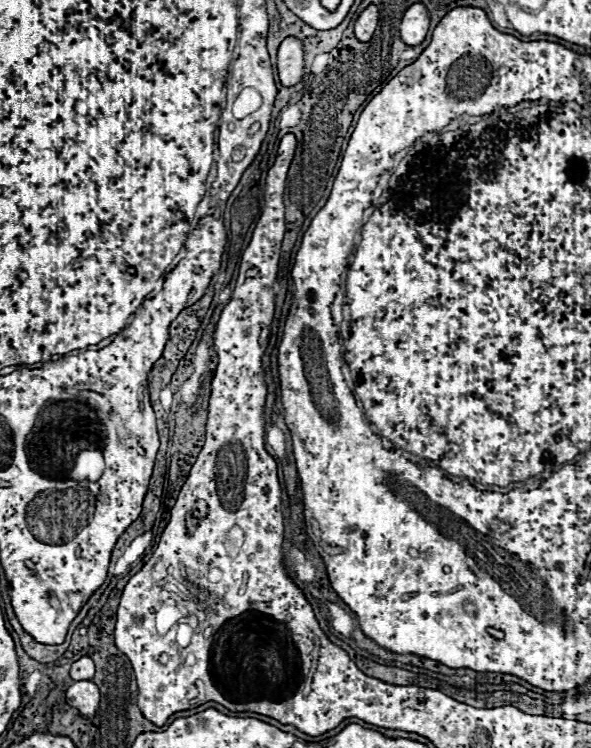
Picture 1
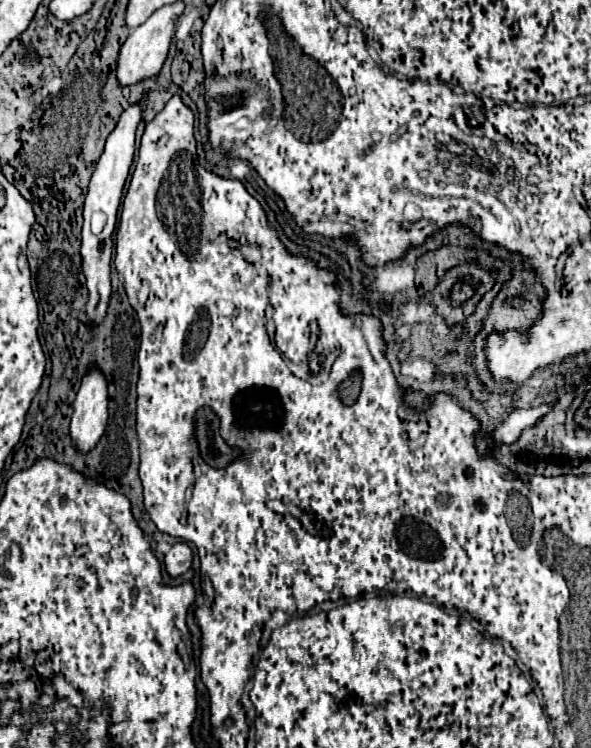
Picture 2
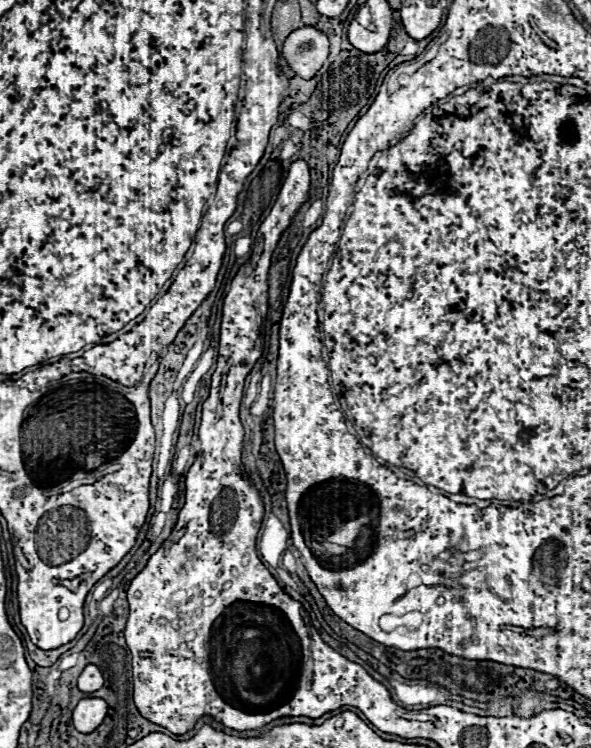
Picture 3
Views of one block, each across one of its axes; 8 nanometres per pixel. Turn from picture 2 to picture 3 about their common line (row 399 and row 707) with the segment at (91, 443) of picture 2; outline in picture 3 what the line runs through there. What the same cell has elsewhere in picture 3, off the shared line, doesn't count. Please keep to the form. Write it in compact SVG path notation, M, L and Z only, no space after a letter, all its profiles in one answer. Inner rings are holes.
M82 698L72 712L74 728L78 732L94 732L106 718L108 706L102 698Z

